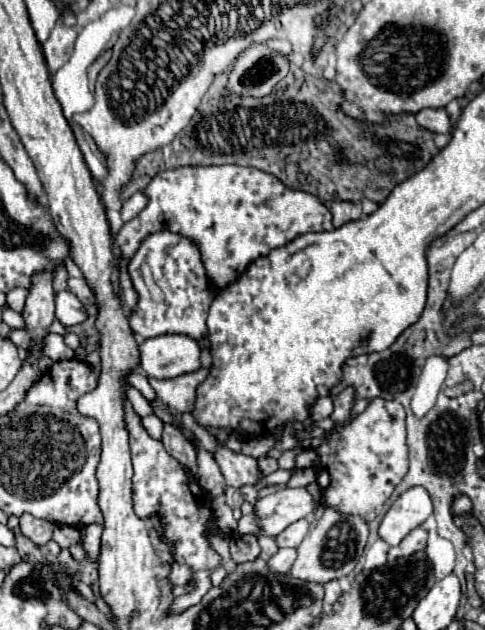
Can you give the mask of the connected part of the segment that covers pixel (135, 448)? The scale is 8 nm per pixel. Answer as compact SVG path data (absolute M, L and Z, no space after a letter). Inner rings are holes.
M126 412L126 428L130 430L130 450L134 462L134 510L140 518L146 516L162 516L164 534L172 544L172 552L176 562L190 564L194 572L196 590L186 596L178 596L172 604L172 612L182 612L202 600L202 596L212 588L210 584L210 570L220 564L220 556L208 546L206 536L210 532L212 512L206 500L198 500L190 490L200 490L200 486L192 480L192 476L182 468L178 460L174 460L166 450L164 444L150 438L146 428L140 424L136 412Z

